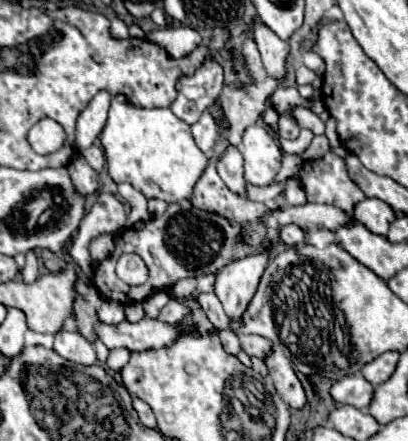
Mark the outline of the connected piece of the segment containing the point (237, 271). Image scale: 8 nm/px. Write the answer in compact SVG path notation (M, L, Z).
M277 236L277 240L273 240L273 244L269 244L269 248L265 248L265 252L257 252L253 256L243 256L241 260L233 260L233 264L227 264L217 274L215 294L219 296L227 316L239 318L245 312L245 308L249 306L249 302L257 290L259 278L263 276L263 270L267 268L269 252L279 242L281 240Z

